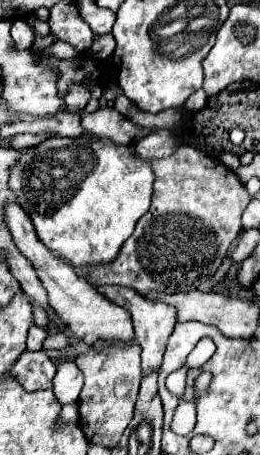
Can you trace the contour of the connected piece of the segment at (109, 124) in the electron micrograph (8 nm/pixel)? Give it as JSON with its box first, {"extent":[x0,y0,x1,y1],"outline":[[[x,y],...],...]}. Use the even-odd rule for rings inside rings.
{"extent":[77,107,151,145],"outline":[[[99,107],[93,113],[87,113],[83,109],[83,111],[77,111],[77,113],[81,115],[81,125],[89,133],[109,137],[109,139],[113,139],[113,143],[135,145],[141,137],[151,133],[151,129],[141,129],[141,127],[133,125],[127,117],[123,117],[113,107]]]}

